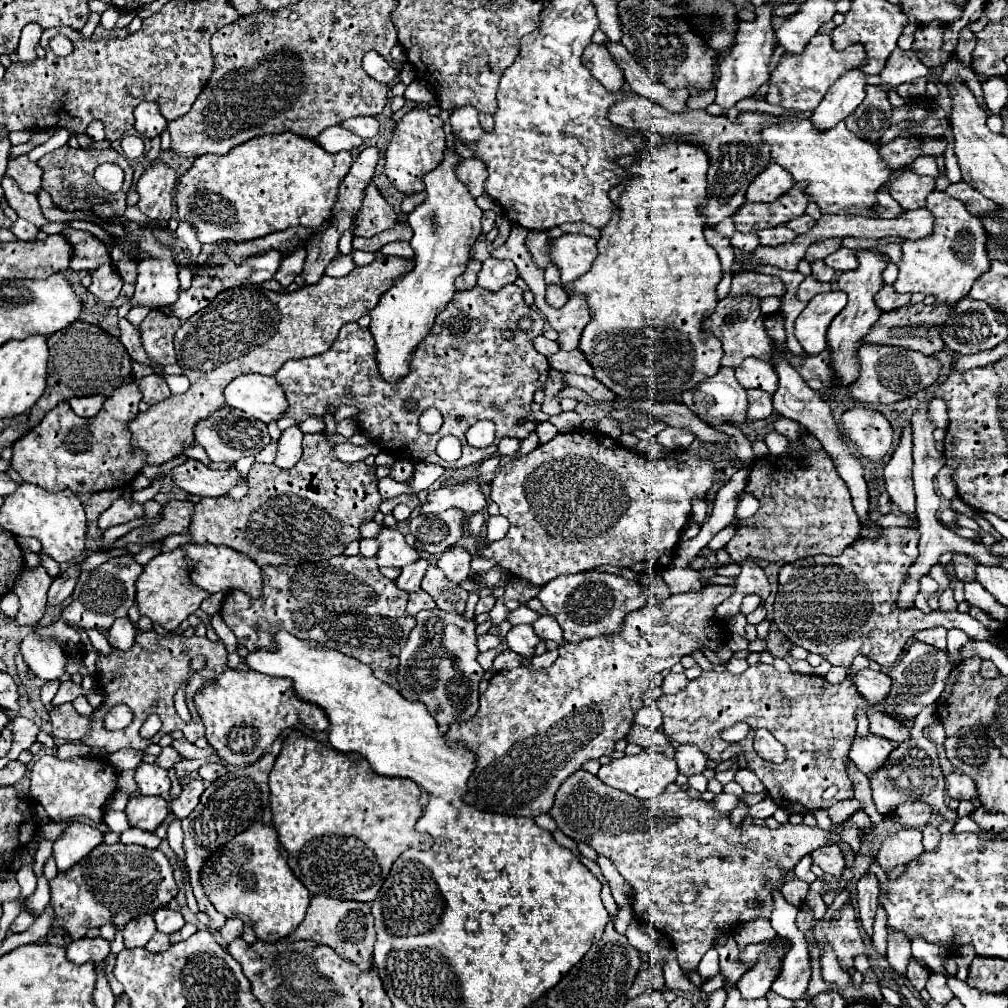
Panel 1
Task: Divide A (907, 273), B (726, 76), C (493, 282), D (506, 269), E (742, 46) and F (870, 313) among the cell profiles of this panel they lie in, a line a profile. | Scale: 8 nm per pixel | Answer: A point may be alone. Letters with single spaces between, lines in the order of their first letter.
A
B E
C D
F

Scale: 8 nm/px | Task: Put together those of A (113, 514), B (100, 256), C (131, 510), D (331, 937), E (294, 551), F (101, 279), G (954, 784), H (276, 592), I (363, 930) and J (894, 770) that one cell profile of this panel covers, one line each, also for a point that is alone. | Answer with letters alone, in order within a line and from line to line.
A C
B
D I
E
F
G
H
J

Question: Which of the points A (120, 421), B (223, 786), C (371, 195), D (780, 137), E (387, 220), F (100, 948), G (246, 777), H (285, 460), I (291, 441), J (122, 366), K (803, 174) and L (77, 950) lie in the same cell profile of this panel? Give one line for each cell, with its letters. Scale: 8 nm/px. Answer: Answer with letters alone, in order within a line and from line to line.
A
B G
C E
D K
F L
H I
J

